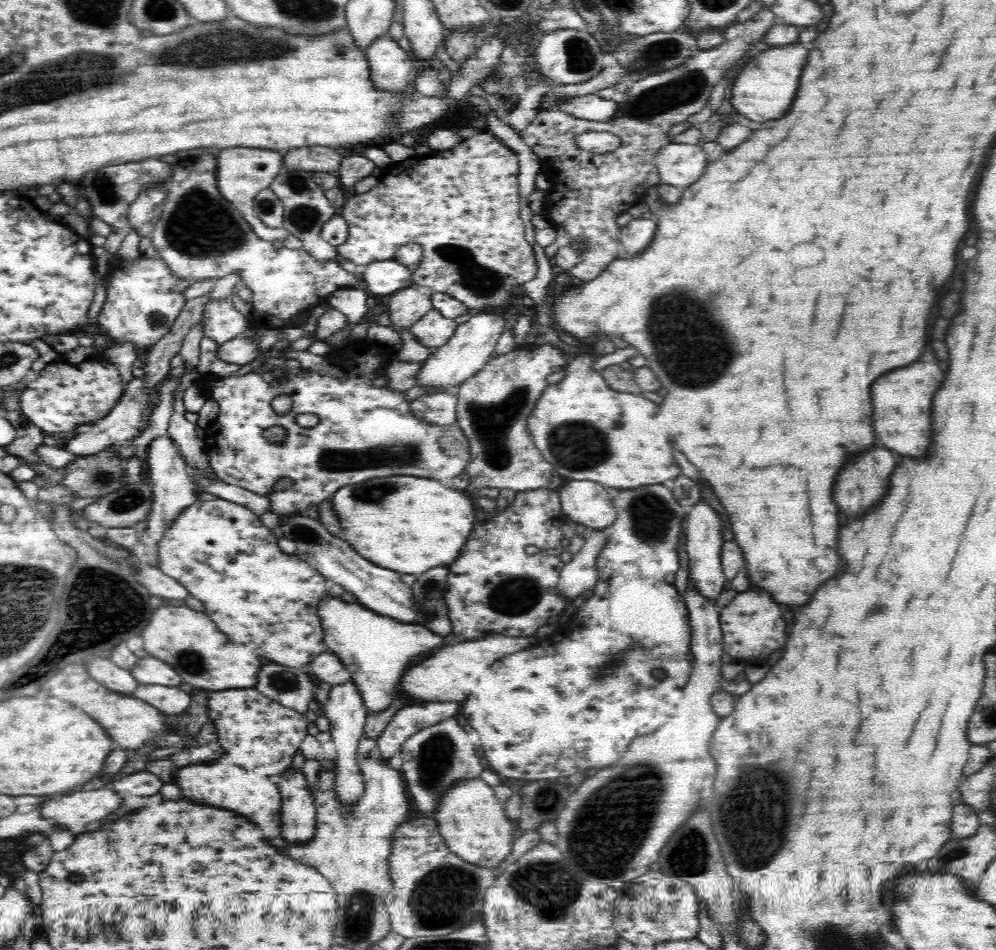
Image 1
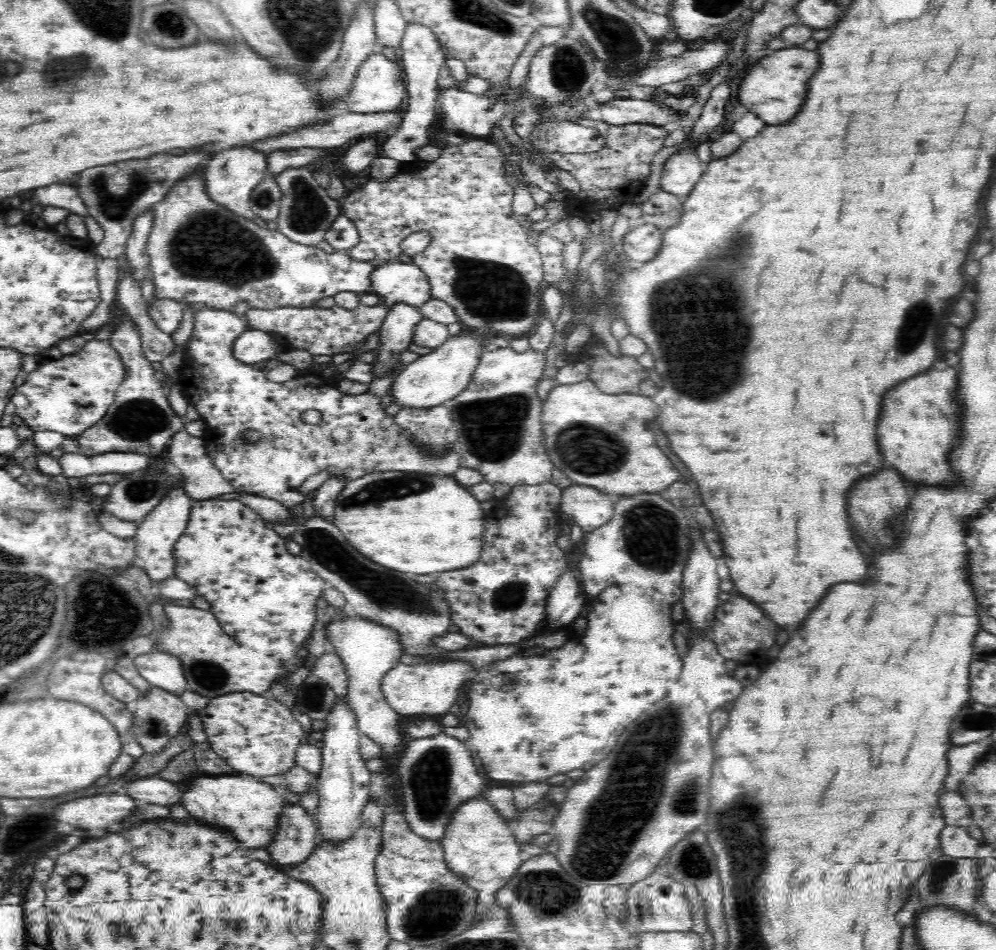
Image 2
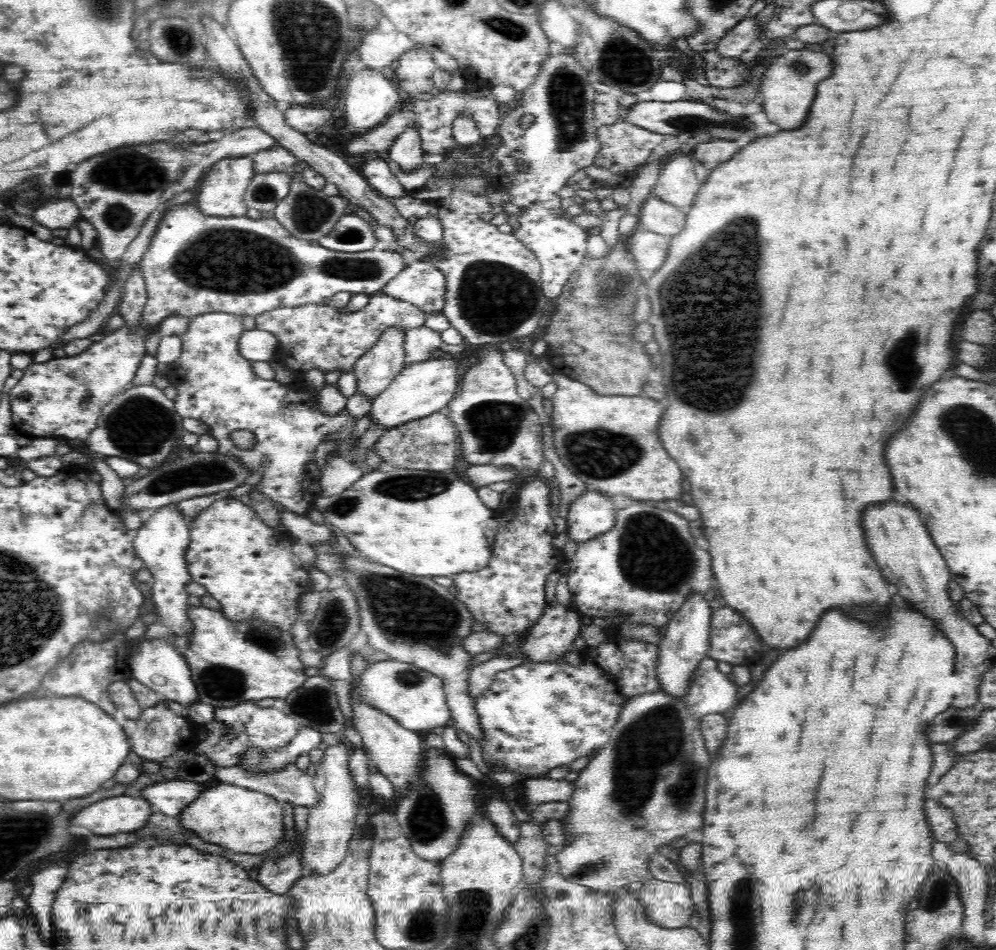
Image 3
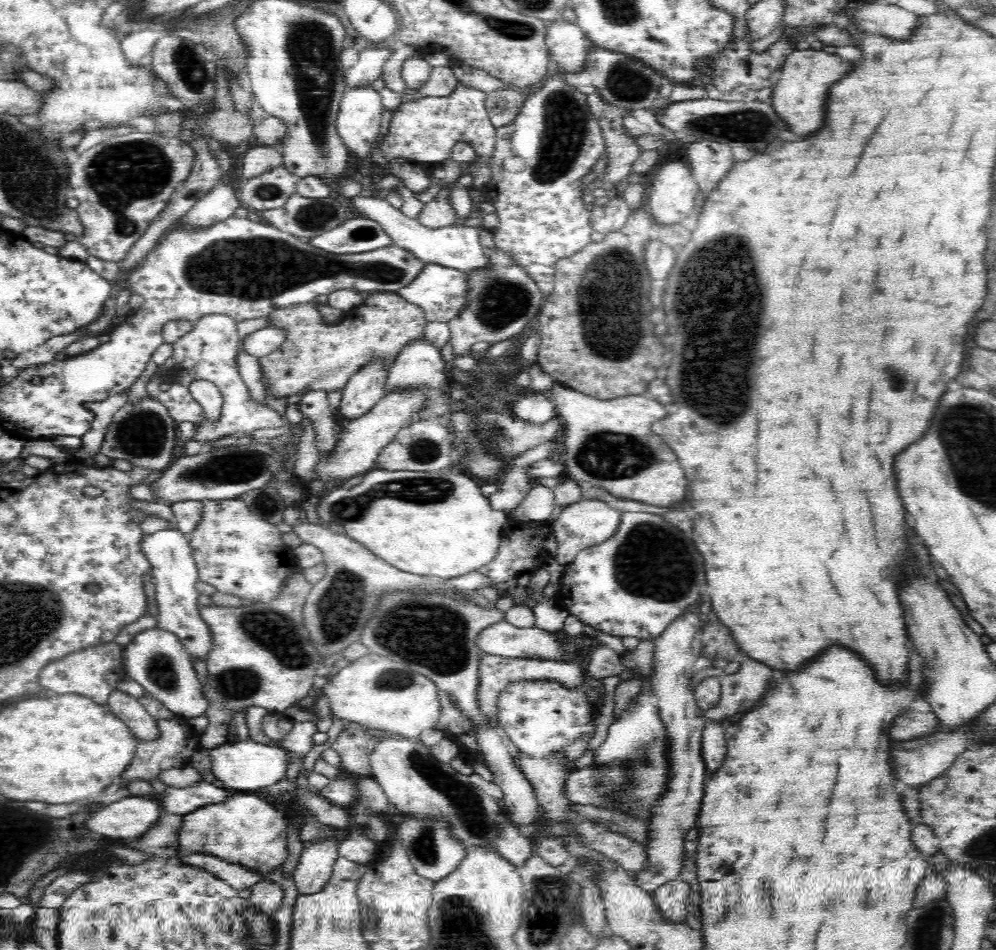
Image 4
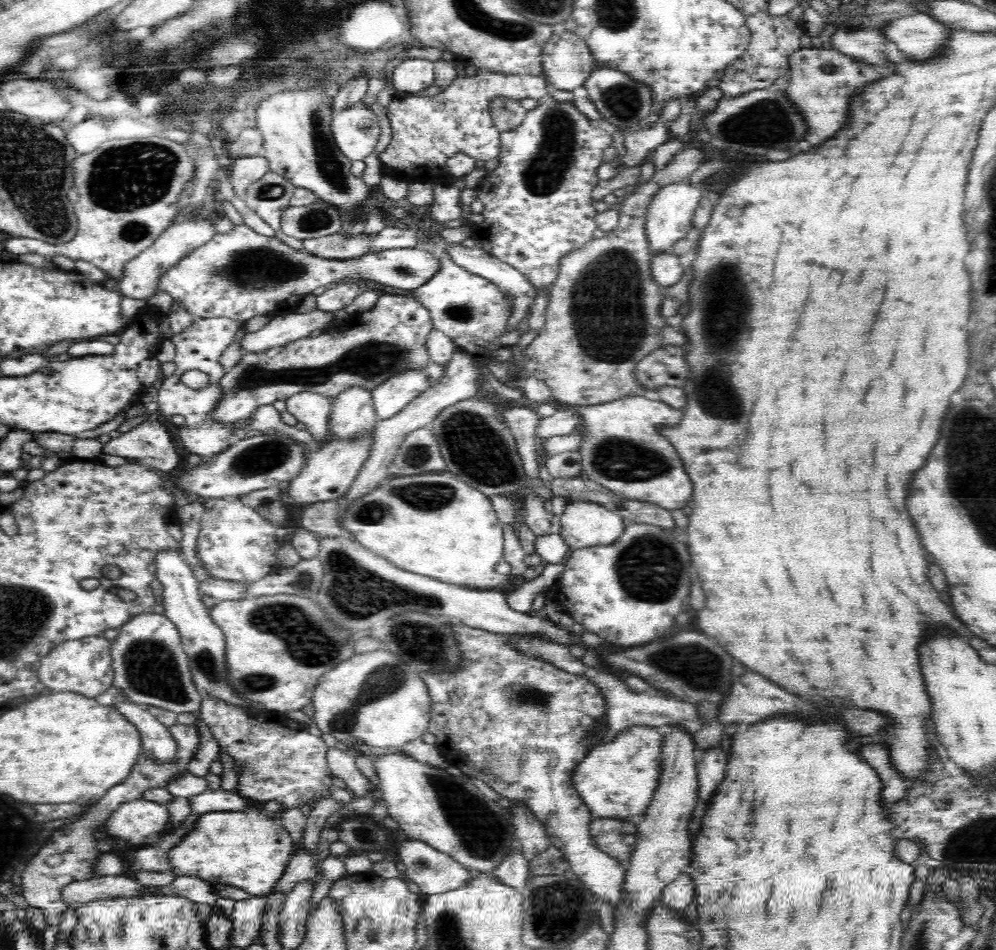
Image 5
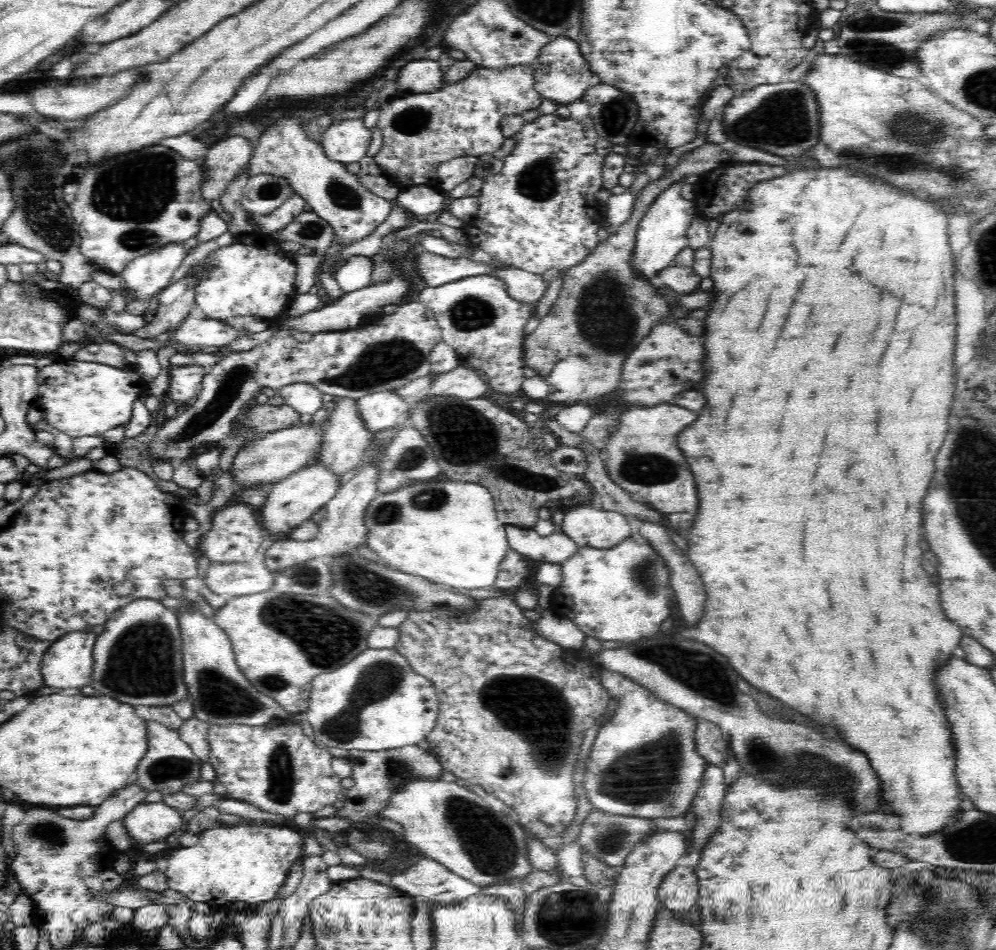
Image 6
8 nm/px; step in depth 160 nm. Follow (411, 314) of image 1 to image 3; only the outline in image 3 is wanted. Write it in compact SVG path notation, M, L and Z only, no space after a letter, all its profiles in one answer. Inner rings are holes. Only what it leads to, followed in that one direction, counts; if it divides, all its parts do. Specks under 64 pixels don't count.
M402 327L387 328L378 342L354 363L352 371L357 378L356 392L374 400L388 388L394 377L405 367L406 333Z

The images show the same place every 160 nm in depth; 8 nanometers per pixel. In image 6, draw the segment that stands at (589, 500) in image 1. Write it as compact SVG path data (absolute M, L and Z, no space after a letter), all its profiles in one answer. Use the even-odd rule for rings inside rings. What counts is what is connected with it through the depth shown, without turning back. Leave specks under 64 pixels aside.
M578 504L563 512L559 530L580 547L607 549L633 535L628 519L596 505Z

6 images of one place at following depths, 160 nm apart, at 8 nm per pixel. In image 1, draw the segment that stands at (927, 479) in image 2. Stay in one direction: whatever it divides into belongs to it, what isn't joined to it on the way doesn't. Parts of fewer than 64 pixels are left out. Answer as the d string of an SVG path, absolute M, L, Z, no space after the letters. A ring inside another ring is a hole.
M914 362L886 372L872 384L872 420L880 444L904 456L926 456L926 450L932 442L930 404L934 392L940 388L944 380L944 372L946 362Z

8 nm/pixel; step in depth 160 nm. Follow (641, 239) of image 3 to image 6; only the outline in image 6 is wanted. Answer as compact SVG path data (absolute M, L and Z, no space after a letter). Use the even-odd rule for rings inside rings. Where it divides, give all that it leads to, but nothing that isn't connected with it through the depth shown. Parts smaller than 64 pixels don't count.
M670 265L660 270L651 278L651 282L658 288L659 286L668 287L677 293L694 294L700 288L701 279L689 266Z

